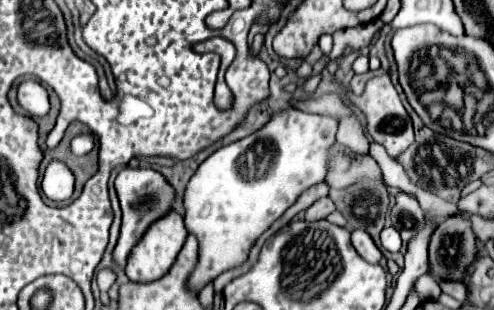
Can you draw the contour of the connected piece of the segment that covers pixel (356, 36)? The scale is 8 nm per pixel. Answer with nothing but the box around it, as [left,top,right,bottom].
[328,19,382,59]

